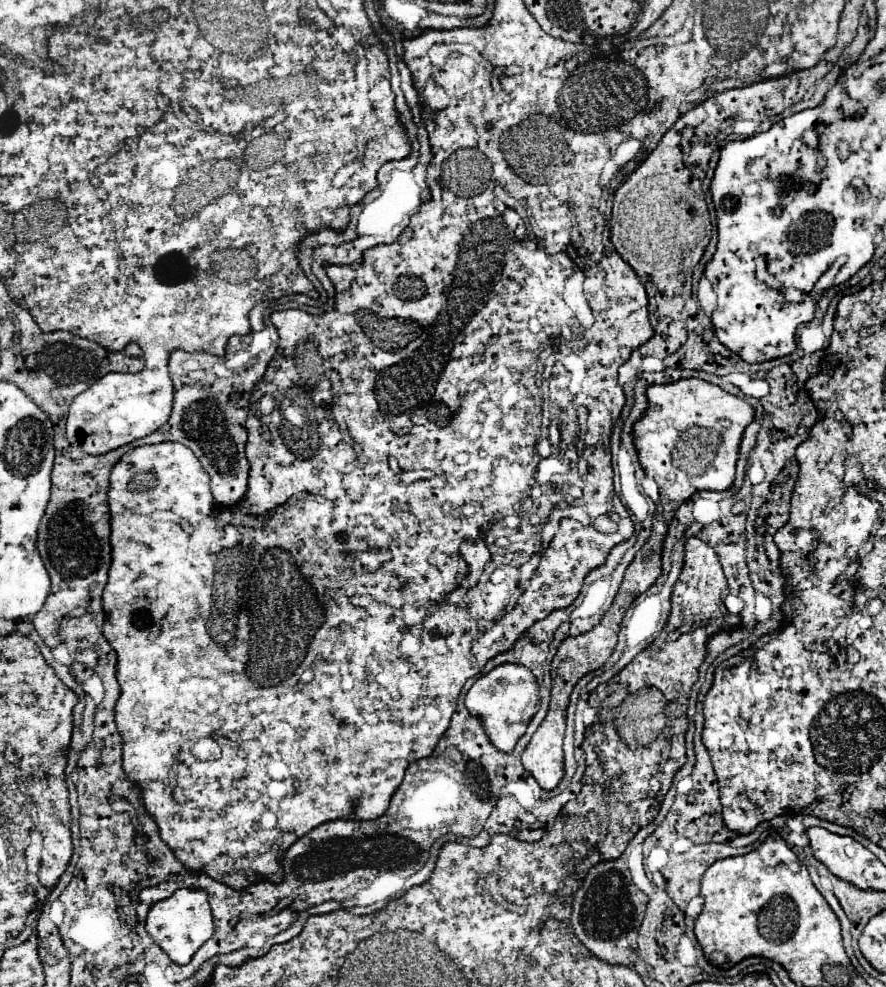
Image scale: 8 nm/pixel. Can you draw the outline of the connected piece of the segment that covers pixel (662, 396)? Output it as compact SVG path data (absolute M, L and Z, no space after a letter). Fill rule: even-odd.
M686 378L662 386L654 384L648 388L648 400L650 408L646 410L646 416L638 420L638 424L634 424L634 444L638 448L644 472L672 474L678 470L678 508L694 492L728 490L736 476L742 432L754 420L754 408L744 398L728 394L716 384L704 382L700 378ZM686 428L710 428L710 432L718 432L718 436L722 436L722 444L718 444L718 452L714 452L714 464L710 464L710 468L706 468L702 476L686 476L686 472L682 472L682 468L674 464L674 456L678 456L678 440L682 440Z

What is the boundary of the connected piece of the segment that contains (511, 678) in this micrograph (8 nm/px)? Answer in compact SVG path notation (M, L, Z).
M500 664L488 674L480 676L466 694L466 708L482 722L482 728L490 742L500 752L512 752L516 742L524 736L528 722L536 712L538 682L534 674L520 664Z

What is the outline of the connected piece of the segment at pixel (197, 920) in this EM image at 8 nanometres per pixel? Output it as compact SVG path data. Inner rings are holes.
M180 888L170 898L164 898L164 900L158 900L156 904L152 904L148 918L146 918L146 932L152 936L152 940L158 946L172 944L172 946L168 946L168 950L172 952L172 954L168 954L172 962L188 964L194 956L194 954L190 954L190 948L194 948L194 952L196 952L214 934L214 920L212 920L206 890ZM174 944L180 944L180 946L174 946Z

